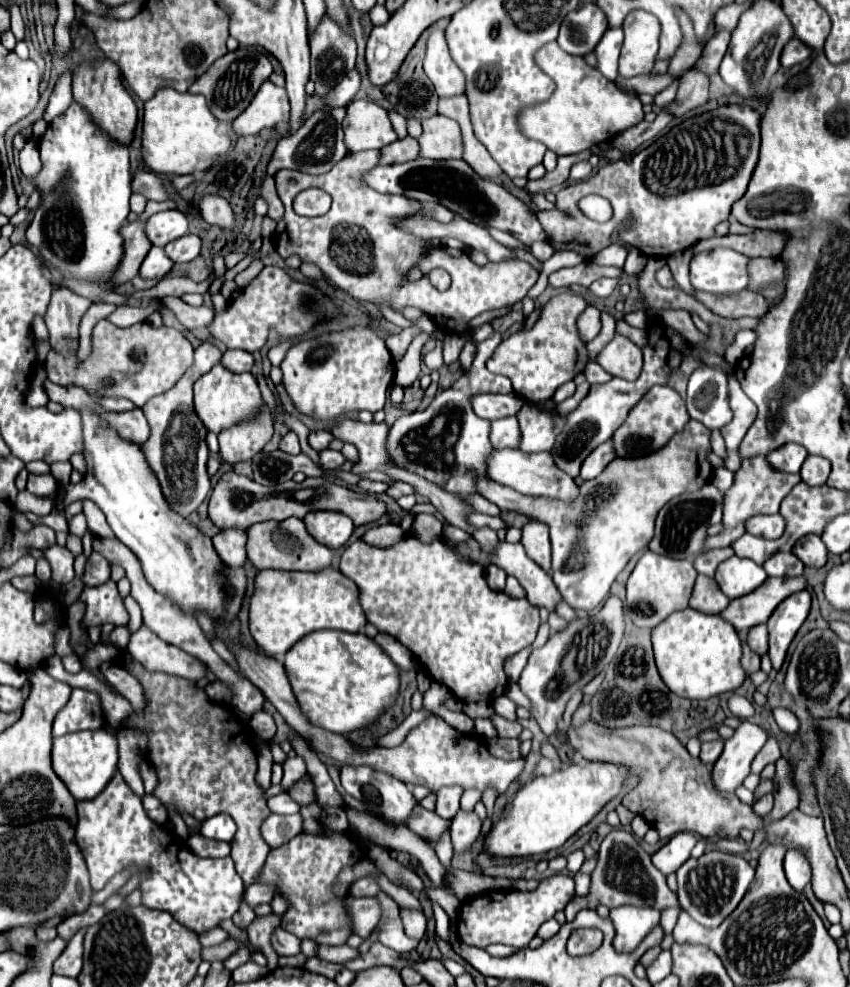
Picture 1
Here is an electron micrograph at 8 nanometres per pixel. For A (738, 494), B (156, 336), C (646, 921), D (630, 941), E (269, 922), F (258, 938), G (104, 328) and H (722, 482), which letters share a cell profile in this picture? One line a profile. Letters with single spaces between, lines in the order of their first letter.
A
B G
C D
E F
H

